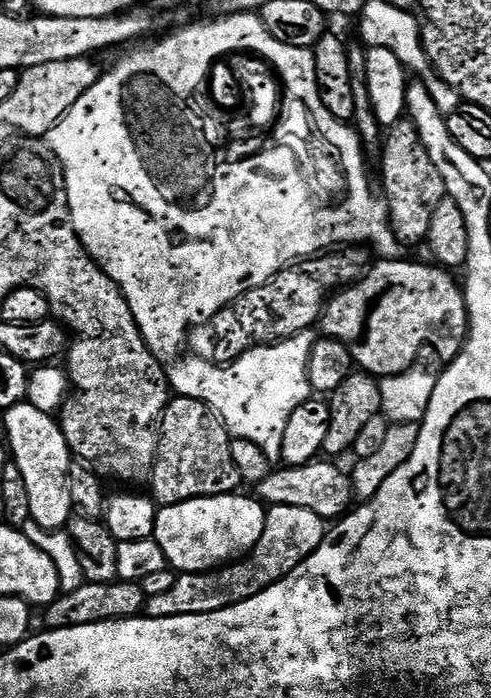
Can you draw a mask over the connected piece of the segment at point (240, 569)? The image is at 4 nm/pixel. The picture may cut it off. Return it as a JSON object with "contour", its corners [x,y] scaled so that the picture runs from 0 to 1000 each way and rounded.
{"contour":[[[558,723],[544,729],[534,771],[505,787],[495,799],[434,819],[371,819],[330,851],[293,861],[291,881],[305,885],[346,885],[379,880],[420,880],[493,862],[556,834],[591,822],[660,775],[664,746],[635,731],[613,725]]]}

